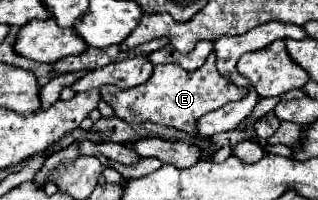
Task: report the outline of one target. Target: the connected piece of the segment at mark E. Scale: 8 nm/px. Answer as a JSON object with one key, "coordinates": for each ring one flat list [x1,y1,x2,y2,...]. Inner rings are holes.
{"coordinates":[[209,54,207,62,199,70,193,70,193,72,183,70,179,64,157,64,153,70,153,76,145,84,137,88,119,90,117,94,115,94,115,86,103,86,99,88,101,98,115,110,119,118,127,122,151,120,157,124,173,126,177,130,195,134,197,132,195,124,203,114,247,96,245,88,235,86,233,82,229,82,229,78,219,74,215,62,217,62,217,56]]}

